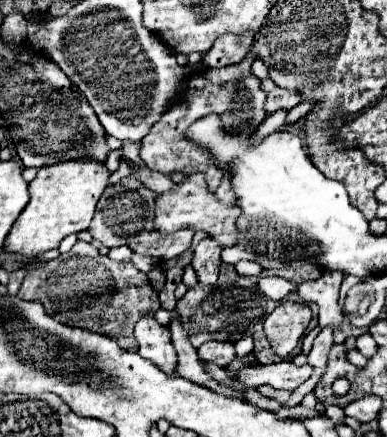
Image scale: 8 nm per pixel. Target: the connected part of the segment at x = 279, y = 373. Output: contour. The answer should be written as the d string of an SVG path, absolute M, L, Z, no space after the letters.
M282 360L278 364L270 366L256 366L256 368L246 368L238 374L230 374L236 380L240 380L246 386L262 386L268 384L272 388L282 388L282 390L296 390L302 382L306 382L312 376L314 368L310 364L296 366L290 360Z

